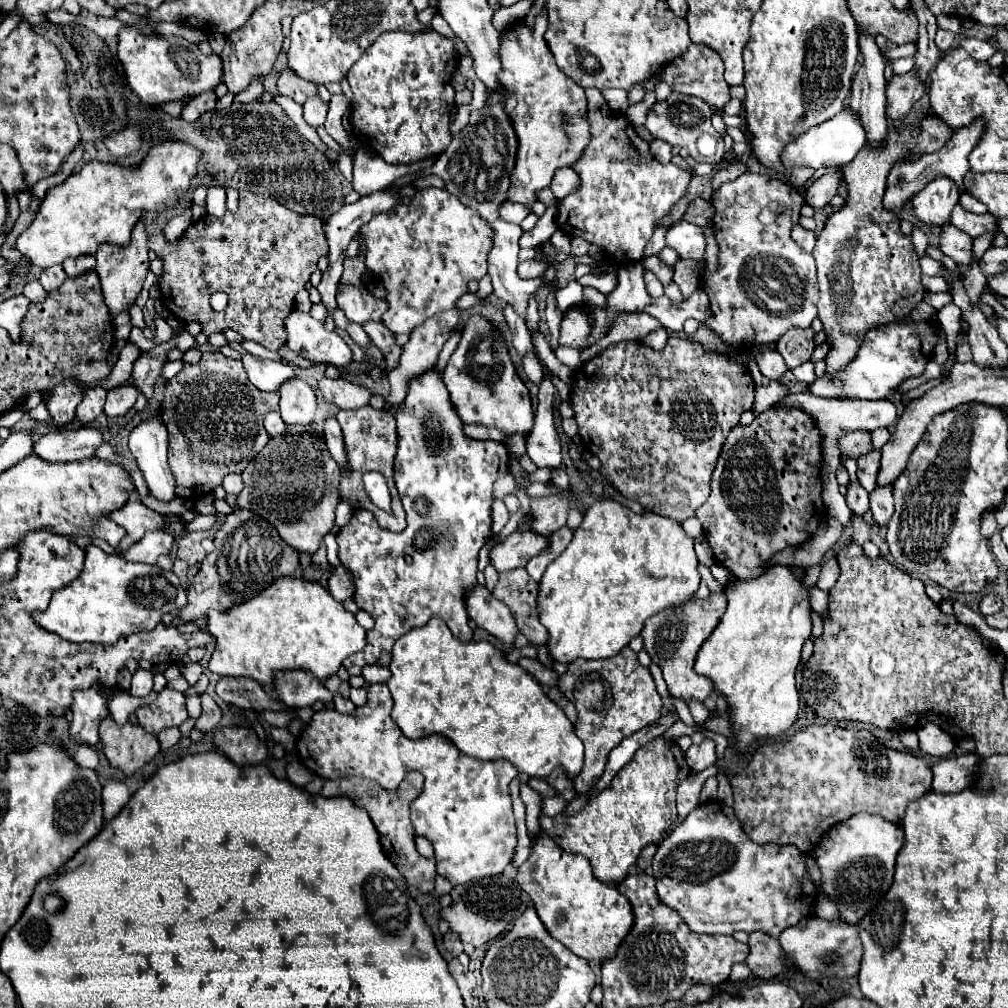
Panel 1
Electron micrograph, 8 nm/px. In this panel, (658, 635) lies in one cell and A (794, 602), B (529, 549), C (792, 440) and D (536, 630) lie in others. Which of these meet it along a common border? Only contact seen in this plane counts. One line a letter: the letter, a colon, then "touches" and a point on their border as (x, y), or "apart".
A: touches (705, 640)
B: apart
C: apart
D: apart

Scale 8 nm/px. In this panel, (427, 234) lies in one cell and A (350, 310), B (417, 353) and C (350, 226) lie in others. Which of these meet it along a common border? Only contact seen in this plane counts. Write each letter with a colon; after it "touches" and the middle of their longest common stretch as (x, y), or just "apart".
A: touches (387, 308)
B: touches (430, 317)
C: touches (376, 215)

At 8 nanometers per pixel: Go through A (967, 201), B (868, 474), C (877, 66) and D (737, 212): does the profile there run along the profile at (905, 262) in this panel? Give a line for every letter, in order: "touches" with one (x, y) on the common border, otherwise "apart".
A: apart
B: apart
C: touches (881, 146)
D: touches (817, 283)

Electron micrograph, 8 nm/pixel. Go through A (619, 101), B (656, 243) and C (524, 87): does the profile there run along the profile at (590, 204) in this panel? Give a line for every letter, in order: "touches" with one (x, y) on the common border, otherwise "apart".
A: touches (608, 105)
B: touches (647, 242)
C: touches (587, 128)

